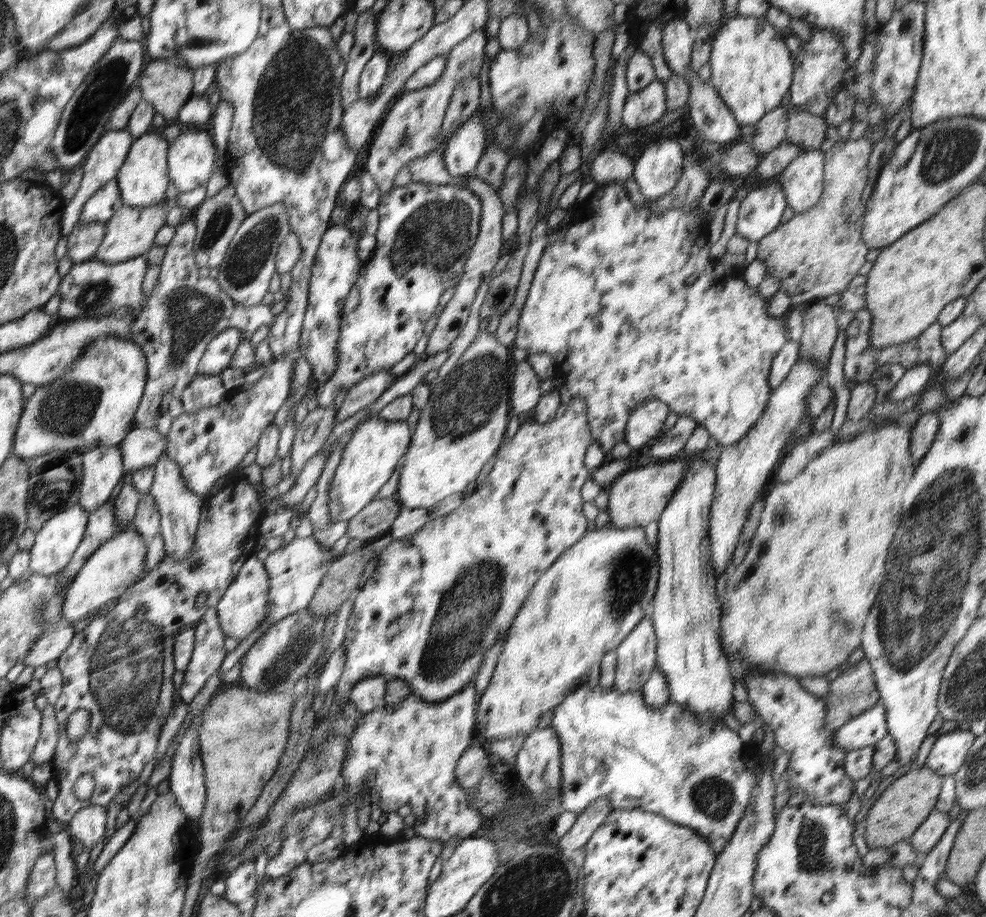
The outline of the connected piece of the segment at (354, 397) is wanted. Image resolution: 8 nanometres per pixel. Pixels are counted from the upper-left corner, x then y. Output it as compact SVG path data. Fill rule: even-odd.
M383 371L376 375L370 376L364 381L360 381L360 384L356 385L356 388L350 389L335 414L335 419L338 424L346 418L350 418L353 414L356 414L359 410L366 408L372 404L379 396L384 394L384 391L390 384L396 380L396 376L390 374L390 372Z

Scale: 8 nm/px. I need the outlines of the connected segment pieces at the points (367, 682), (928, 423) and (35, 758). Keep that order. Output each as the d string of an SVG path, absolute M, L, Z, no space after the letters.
M382 676L364 678L351 690L350 698L357 710L368 713L383 706L386 698L386 680Z
M939 412L922 414L911 428L910 454L915 466L925 458L941 423Z
M49 704L42 710L42 730L40 740L32 752L32 762L36 766L50 762L54 756L58 742L59 724L55 717L55 710Z

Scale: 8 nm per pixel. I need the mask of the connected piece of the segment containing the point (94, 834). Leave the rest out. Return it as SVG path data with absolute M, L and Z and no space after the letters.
M88 806L79 811L70 822L71 838L82 842L86 852L100 840L106 828L106 807Z

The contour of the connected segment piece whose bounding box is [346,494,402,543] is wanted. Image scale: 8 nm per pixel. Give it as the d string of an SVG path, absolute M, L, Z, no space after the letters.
M396 494L373 500L362 512L358 512L349 520L346 536L368 543L389 533L401 507Z

